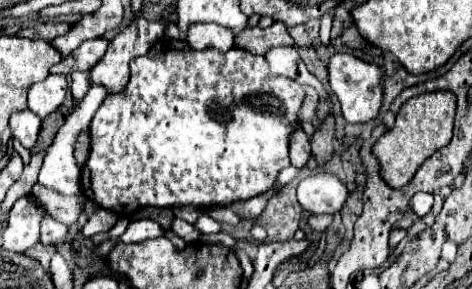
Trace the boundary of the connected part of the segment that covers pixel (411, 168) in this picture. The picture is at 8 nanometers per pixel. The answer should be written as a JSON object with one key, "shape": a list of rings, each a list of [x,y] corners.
{"shape":[[[449,91],[425,93],[409,99],[407,105],[397,113],[393,129],[389,129],[371,149],[379,161],[381,179],[393,189],[401,189],[403,185],[407,185],[421,167],[421,163],[451,141],[453,119],[455,119],[455,95]]]}

